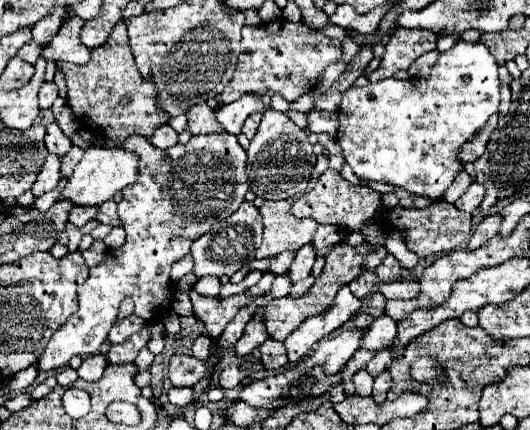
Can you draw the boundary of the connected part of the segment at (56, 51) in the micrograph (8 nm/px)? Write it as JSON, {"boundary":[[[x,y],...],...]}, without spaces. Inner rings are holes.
{"boundary":[[[70,18],[52,38],[52,42],[42,50],[42,56],[54,62],[64,60],[72,64],[86,64],[90,60],[90,50],[80,42],[82,26],[84,22],[80,18]]]}

